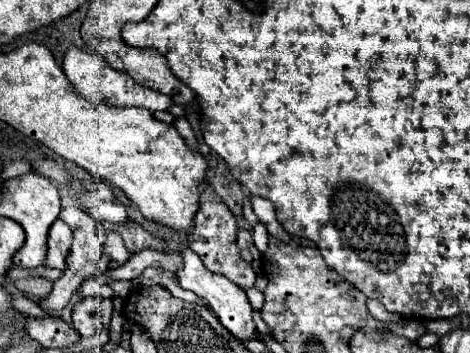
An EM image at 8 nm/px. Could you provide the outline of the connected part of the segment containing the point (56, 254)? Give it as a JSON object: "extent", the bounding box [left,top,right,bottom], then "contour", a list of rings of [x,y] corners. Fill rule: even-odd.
{"extent":[44,220,72,270],"contour":[[[56,220],[48,232],[48,256],[44,266],[64,270],[70,244],[72,244],[72,230],[62,220]]]}

